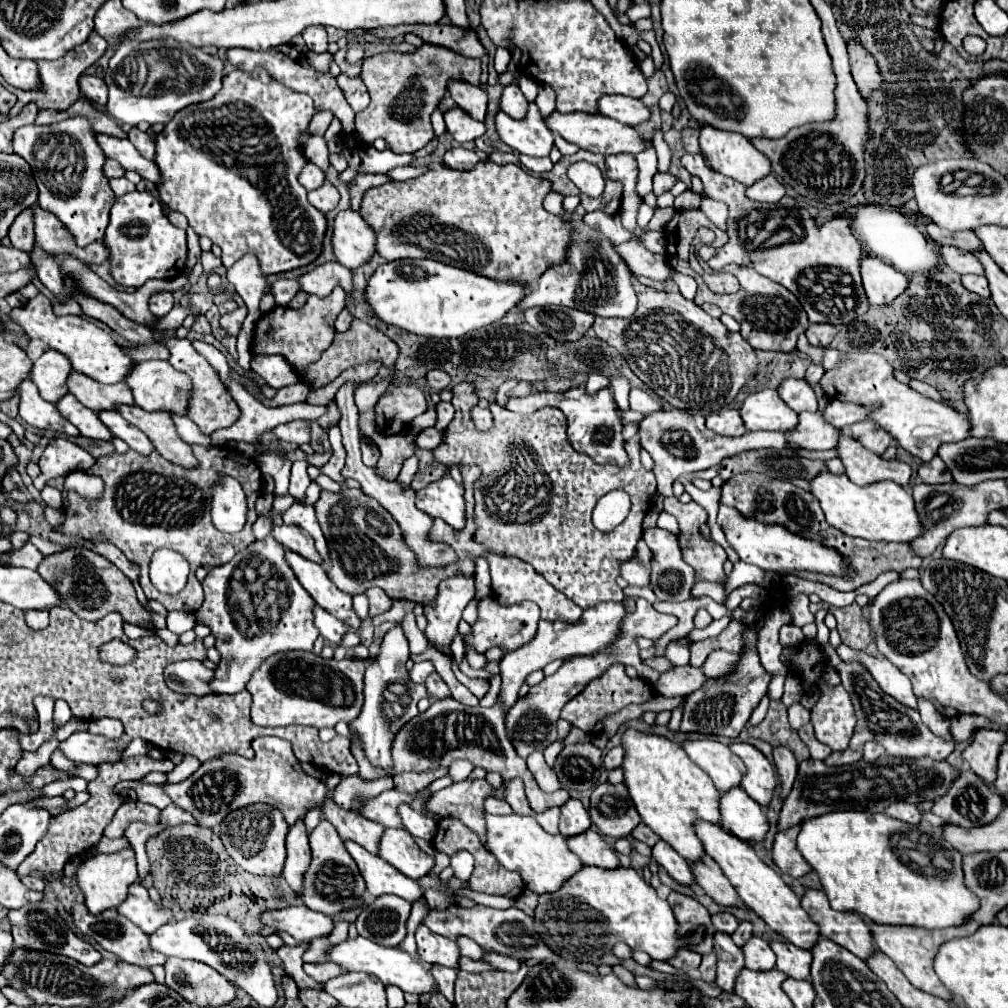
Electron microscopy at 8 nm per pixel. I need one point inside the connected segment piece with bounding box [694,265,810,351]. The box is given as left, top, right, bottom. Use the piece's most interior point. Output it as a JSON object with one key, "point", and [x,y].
{"point":[771,317]}

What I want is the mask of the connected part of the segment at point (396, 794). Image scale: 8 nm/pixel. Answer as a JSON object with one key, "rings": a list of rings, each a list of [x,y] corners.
{"rings":[[[396,789],[384,791],[378,797],[364,801],[360,805],[360,813],[376,823],[382,823],[384,827],[404,827],[400,815],[398,815],[398,805],[404,801],[412,803],[412,799],[414,799],[414,795],[408,795],[408,793],[402,793]]]}

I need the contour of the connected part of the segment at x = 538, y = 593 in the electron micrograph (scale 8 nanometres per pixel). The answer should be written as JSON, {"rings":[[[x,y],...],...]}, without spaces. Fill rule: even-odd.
{"rings":[[[486,555],[486,561],[490,563],[490,575],[492,575],[492,599],[500,605],[512,605],[522,601],[532,601],[540,607],[542,619],[546,621],[564,621],[574,623],[582,617],[582,609],[566,599],[560,591],[556,591],[536,569],[532,569],[530,563],[518,559],[518,557],[506,557],[506,555]]]}

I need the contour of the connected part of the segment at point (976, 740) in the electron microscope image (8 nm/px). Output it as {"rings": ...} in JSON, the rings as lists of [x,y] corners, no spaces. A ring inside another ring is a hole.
{"rings":[[[976,729],[972,733],[972,741],[962,751],[962,759],[968,763],[968,767],[978,773],[988,785],[996,779],[996,761],[998,761],[998,749],[1006,735],[1002,731],[994,729]]]}

